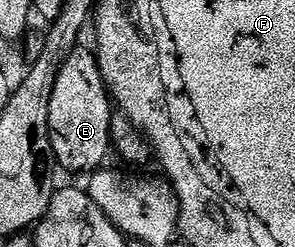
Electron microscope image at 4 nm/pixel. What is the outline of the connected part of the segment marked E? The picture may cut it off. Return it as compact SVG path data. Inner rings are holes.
M80 46L69 54L57 83L53 86L53 98L49 100L49 126L51 127L51 145L55 151L55 163L60 169L68 168L71 172L91 174L108 163L107 155L112 155L111 117L113 115L113 97L107 90L107 84L99 69L99 57L86 46Z

